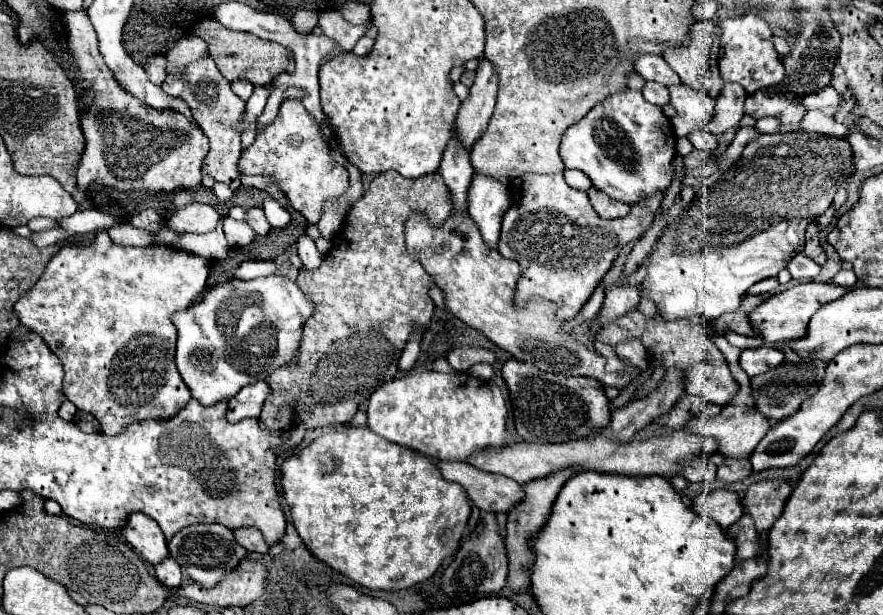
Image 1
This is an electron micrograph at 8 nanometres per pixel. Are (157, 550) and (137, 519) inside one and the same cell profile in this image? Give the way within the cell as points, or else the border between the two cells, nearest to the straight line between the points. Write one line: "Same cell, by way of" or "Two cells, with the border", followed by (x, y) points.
Same cell, by way of (144, 536)

